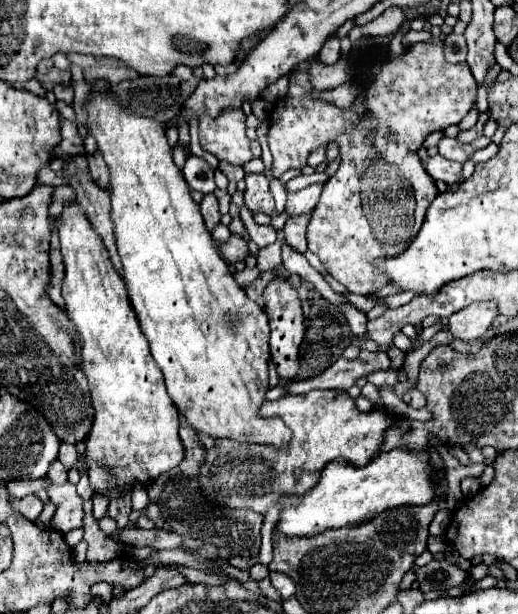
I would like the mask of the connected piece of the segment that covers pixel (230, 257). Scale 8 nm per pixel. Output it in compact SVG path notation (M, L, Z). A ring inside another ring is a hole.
M232 235L228 241L224 241L220 245L218 251L222 253L222 257L224 257L226 263L236 265L236 263L240 263L240 261L244 261L248 257L248 243L242 237Z

